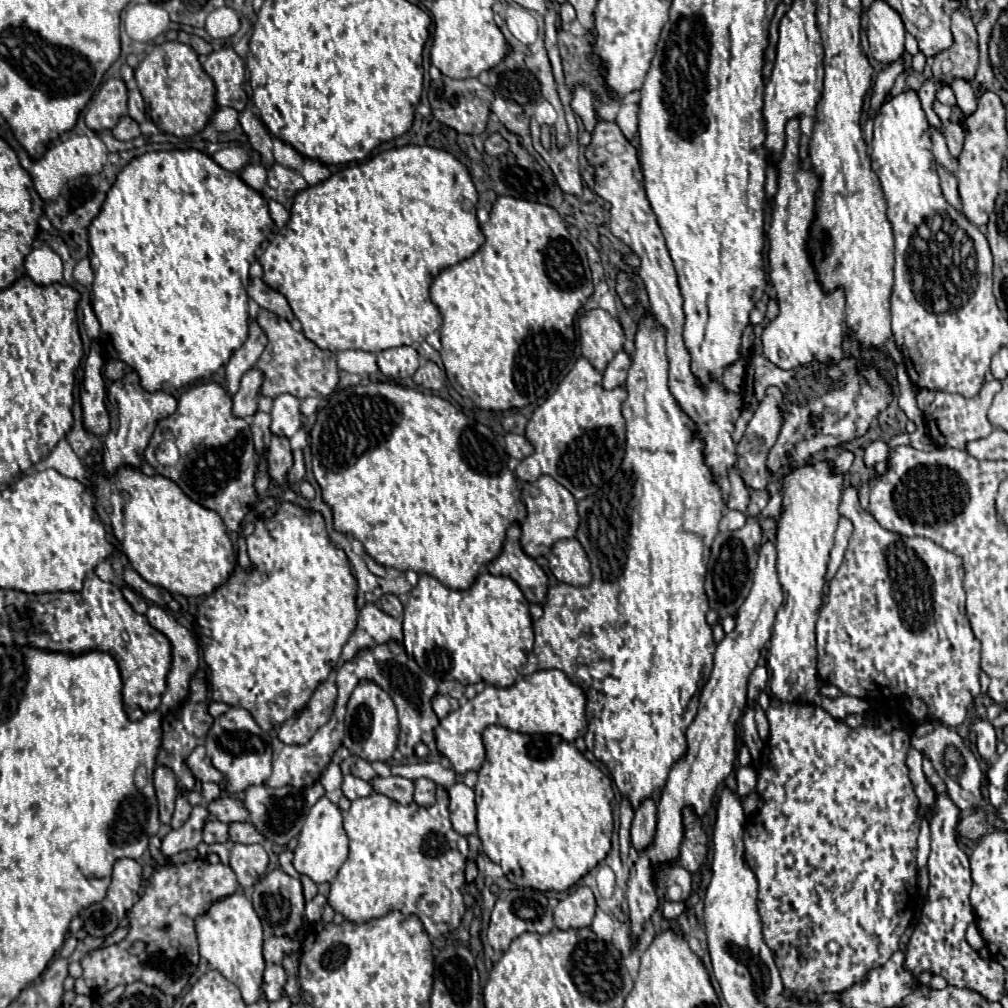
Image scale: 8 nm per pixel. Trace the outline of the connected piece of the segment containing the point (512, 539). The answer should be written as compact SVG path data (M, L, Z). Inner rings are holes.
M518 525L508 529L502 553L488 565L488 571L492 575L508 575L514 579L530 603L546 603L548 577L542 567L522 551Z

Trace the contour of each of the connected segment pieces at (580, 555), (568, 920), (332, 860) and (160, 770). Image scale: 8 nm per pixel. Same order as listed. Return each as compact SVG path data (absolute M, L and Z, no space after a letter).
M564 539L552 547L550 553L550 571L552 575L568 585L588 585L590 577L590 561L578 543L578 539Z
M578 887L554 909L554 923L558 929L584 929L592 925L596 901L590 887Z
M320 797L318 803L310 809L304 827L298 837L298 845L294 849L294 867L298 873L308 875L314 883L330 883L342 863L348 857L348 837L342 827L342 813L338 805L334 805L328 797Z
M156 767L154 771L154 787L158 795L158 807L160 807L160 821L169 824L174 813L174 801L176 801L176 779L174 773L168 767Z

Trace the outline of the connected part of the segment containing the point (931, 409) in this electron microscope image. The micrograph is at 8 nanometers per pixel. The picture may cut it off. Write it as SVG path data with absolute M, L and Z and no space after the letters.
M992 379L990 383L984 383L980 393L972 399L964 399L962 395L952 395L952 393L936 393L936 399L928 405L926 409L926 425L928 425L928 433L932 437L932 441L938 447L956 447L956 449L964 449L968 441L976 441L982 439L986 435L992 433L992 425L986 417L990 403L994 399L994 395L1000 391L1000 381Z

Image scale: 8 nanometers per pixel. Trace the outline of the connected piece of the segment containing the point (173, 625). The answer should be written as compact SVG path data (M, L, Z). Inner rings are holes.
M150 605L146 617L154 629L162 631L172 641L174 647L172 669L168 675L168 689L160 705L160 711L166 713L174 709L180 701L184 701L184 697L188 695L190 679L198 669L198 643L194 635L186 627L182 627L174 617L170 617L162 607Z

